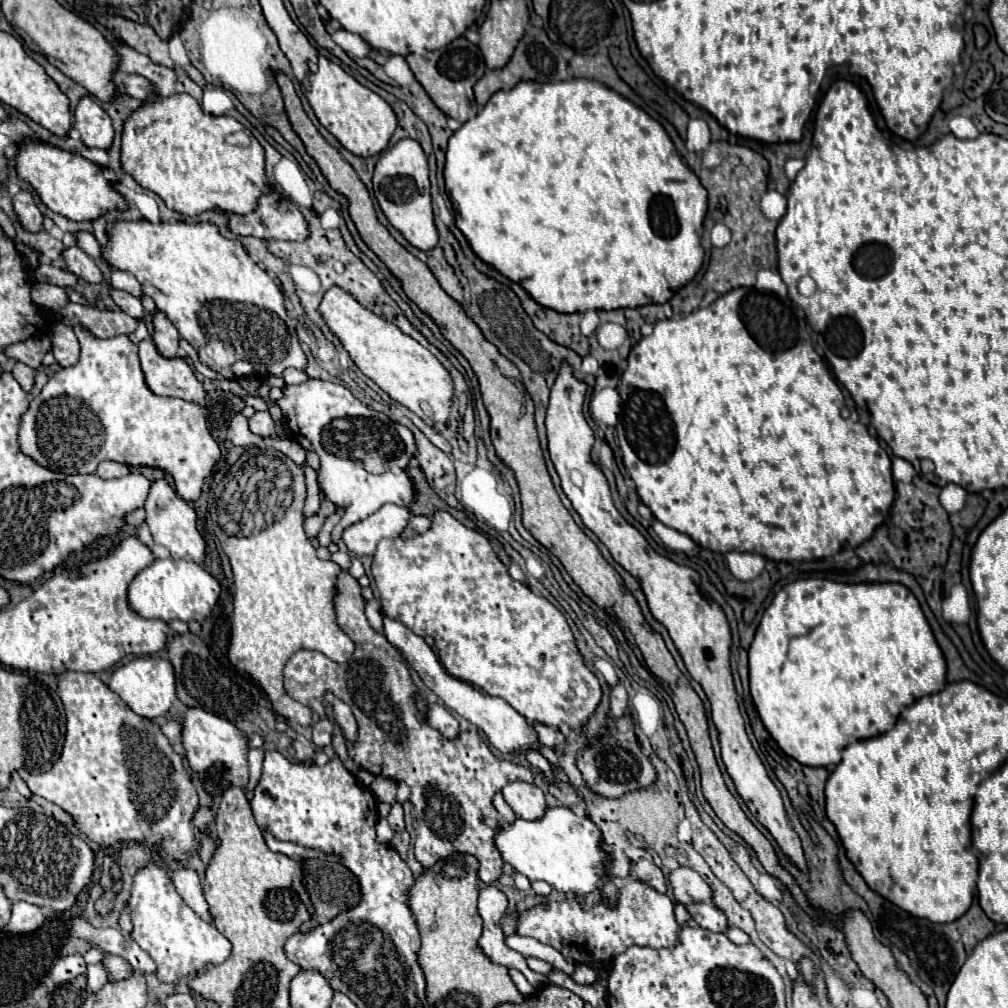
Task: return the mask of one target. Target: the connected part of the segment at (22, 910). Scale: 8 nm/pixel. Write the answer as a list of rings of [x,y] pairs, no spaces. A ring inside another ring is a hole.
[[[15,902],[13,904],[13,916],[5,930],[13,934],[27,934],[29,930],[37,930],[45,920],[45,914],[39,906],[29,904],[29,902]]]

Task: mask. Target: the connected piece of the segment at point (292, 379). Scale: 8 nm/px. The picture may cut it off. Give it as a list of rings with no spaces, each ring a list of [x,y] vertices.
[[[288,368],[283,373],[283,379],[286,384],[300,384],[307,381],[309,377],[304,371]]]

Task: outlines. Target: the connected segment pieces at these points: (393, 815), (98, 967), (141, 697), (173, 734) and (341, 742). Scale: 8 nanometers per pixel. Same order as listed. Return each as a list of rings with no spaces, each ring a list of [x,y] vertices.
[[[393,804],[391,806],[391,810],[387,814],[387,822],[395,830],[403,830],[403,808],[401,808],[401,804]]]
[[[101,962],[87,964],[87,978],[89,978],[91,990],[99,990],[107,982],[107,970],[105,970],[105,966]]]
[[[161,656],[135,658],[135,660],[123,664],[119,670],[113,672],[109,688],[113,692],[117,692],[135,714],[141,714],[143,718],[163,716],[171,708],[171,704],[175,700],[173,664],[167,658],[161,658]]]
[[[179,718],[169,720],[167,724],[163,724],[163,726],[161,726],[161,730],[163,730],[163,732],[165,732],[165,736],[173,742],[173,748],[177,750],[177,754],[185,756],[185,748],[183,748],[183,742],[181,742],[181,730],[183,730],[181,720],[179,720]]]
[[[335,726],[335,728],[333,728],[333,746],[335,746],[335,754],[341,758],[341,762],[345,768],[355,774],[358,769],[349,757],[345,738],[343,738],[343,734],[341,734],[341,728],[339,728],[339,726]]]

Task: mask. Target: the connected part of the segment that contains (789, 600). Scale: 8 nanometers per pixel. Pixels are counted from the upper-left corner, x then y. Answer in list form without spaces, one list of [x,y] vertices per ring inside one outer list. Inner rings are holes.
[[[821,578],[795,580],[775,594],[771,606],[765,610],[765,614],[761,618],[761,624],[755,632],[753,644],[749,648],[749,680],[751,680],[751,696],[755,702],[755,708],[763,720],[765,728],[769,730],[769,734],[781,746],[781,750],[805,766],[825,766],[825,768],[837,766],[841,762],[841,752],[847,744],[887,732],[889,728],[895,726],[897,716],[903,706],[913,704],[921,696],[939,692],[945,686],[945,672],[947,672],[947,666],[945,666],[943,652],[929,628],[929,622],[919,606],[919,600],[915,598],[915,594],[909,588],[905,588],[903,584],[897,584],[897,582],[845,584],[845,582],[821,580]]]

